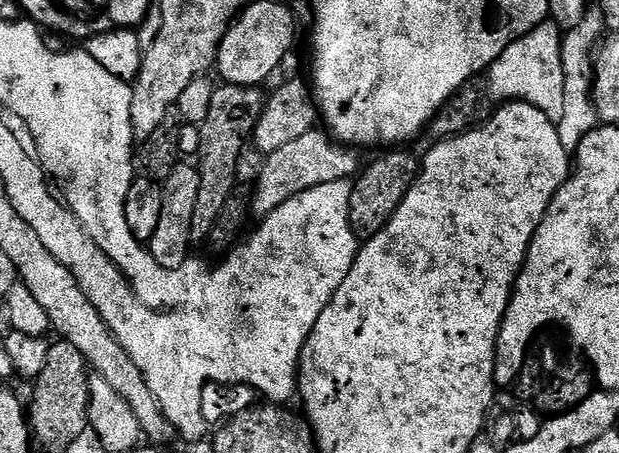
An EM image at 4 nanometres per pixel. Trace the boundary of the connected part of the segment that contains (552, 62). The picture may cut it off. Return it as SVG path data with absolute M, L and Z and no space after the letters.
M552 22L541 24L535 30L531 30L525 36L520 36L489 68L487 73L487 83L489 92L492 94L494 101L512 102L521 100L525 104L535 106L543 110L551 117L558 117L563 110L563 54L561 53L561 41L563 39L562 29L558 28Z

